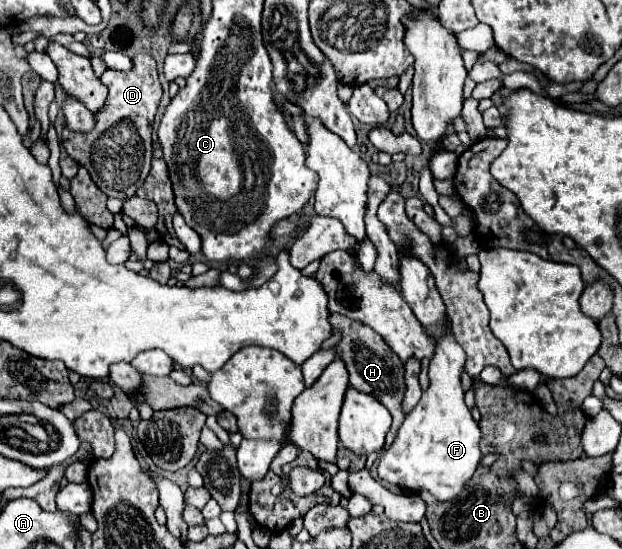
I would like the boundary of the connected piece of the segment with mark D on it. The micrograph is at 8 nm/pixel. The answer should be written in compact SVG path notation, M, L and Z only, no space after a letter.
M134 55L134 67L130 71L106 69L100 81L108 87L104 107L94 113L96 125L88 133L72 131L64 125L60 143L72 159L84 165L96 183L96 187L116 199L128 199L142 187L152 163L152 121L162 97L162 87L152 55Z

